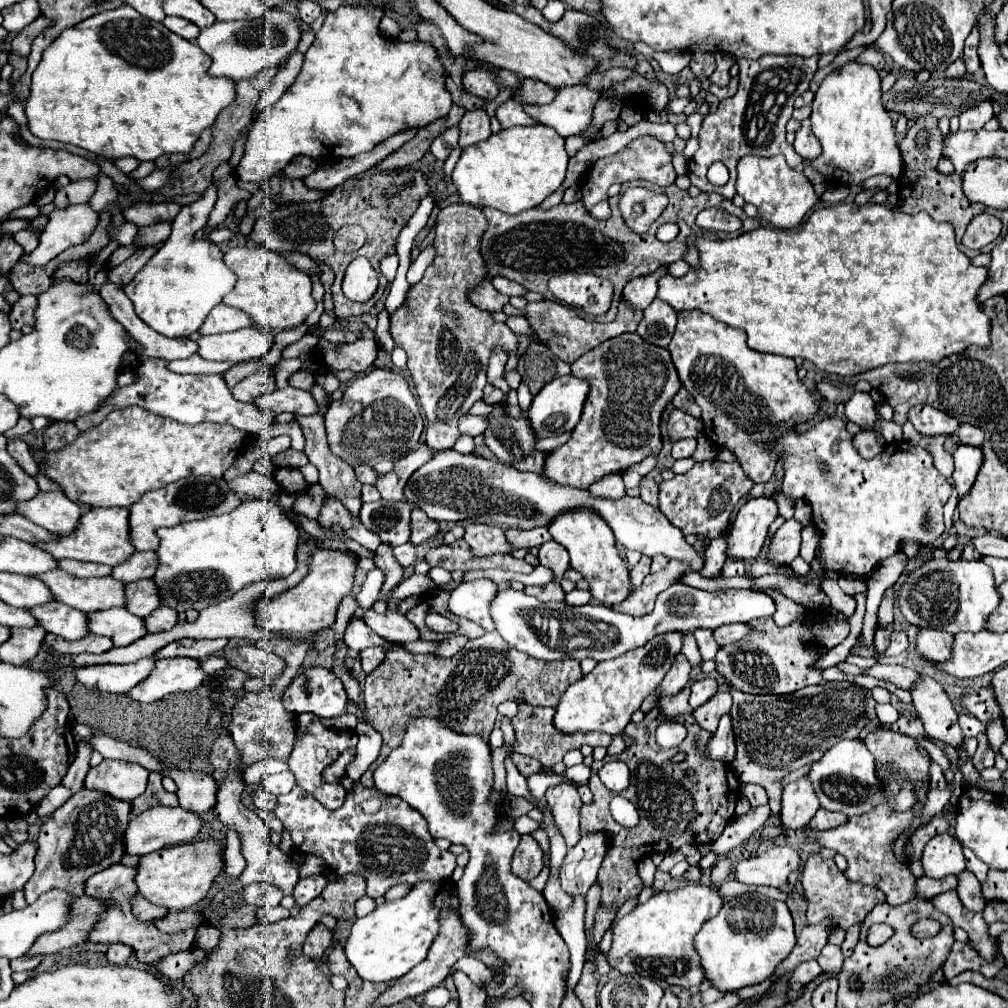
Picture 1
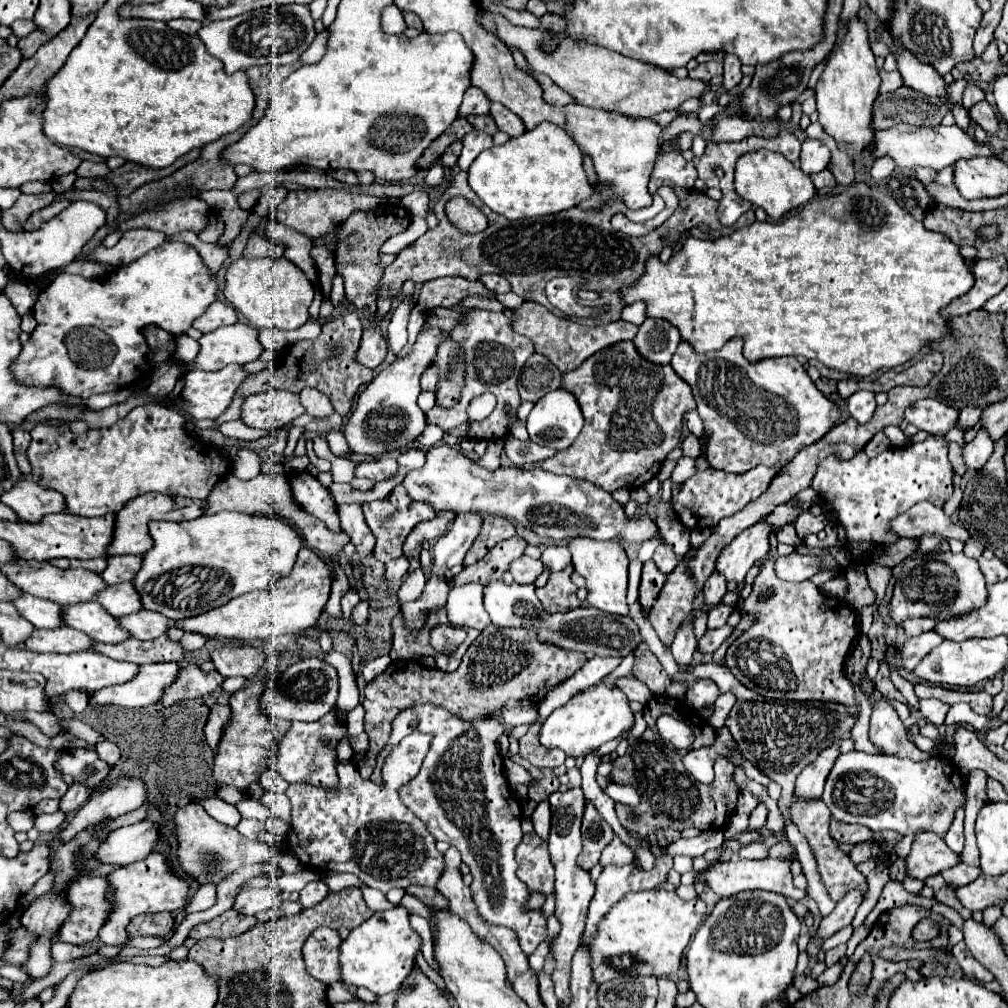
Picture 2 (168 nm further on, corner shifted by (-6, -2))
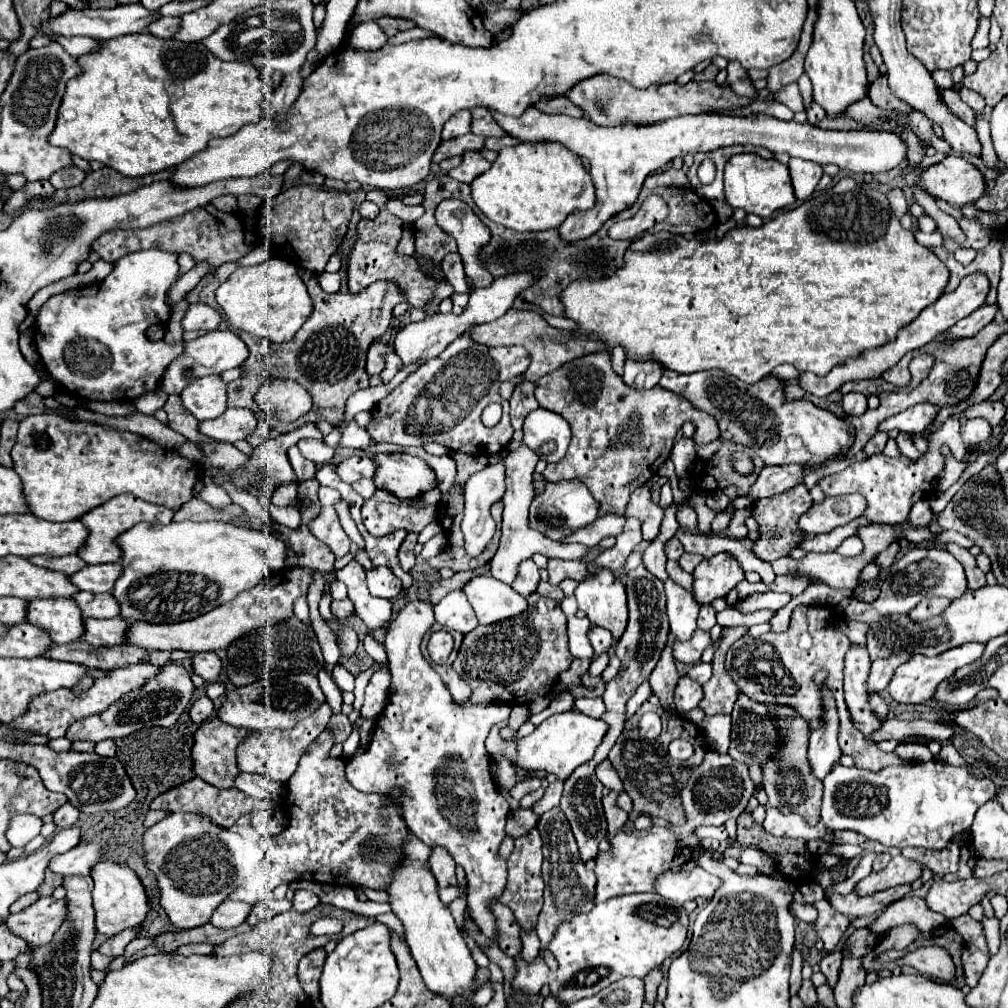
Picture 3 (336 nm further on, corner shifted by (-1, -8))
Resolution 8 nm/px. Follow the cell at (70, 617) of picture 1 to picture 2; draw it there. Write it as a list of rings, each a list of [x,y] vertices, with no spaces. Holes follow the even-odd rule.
[[[22,594],[16,598],[14,608],[22,618],[26,618],[34,628],[58,628],[62,626],[62,606],[44,598]]]

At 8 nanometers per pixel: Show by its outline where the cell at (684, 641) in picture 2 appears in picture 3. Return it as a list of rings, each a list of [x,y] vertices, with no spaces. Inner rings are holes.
[[[671,578],[665,580],[665,594],[667,594],[667,614],[671,634],[675,636],[675,640],[693,638],[693,632],[697,630],[695,622],[699,614],[699,604],[691,598],[687,590],[683,590]]]

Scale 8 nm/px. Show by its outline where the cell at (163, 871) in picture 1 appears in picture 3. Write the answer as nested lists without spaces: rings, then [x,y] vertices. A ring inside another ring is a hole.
[[[101,862],[93,868],[91,878],[95,882],[93,888],[93,908],[95,908],[95,928],[103,936],[115,936],[125,928],[139,926],[147,914],[151,912],[149,898],[145,892],[143,882],[139,880],[137,872],[123,862]]]

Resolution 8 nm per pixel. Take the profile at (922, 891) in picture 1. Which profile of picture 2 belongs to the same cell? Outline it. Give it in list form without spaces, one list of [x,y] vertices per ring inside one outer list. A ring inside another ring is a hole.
[[[958,864],[958,866],[952,866],[952,868],[944,870],[942,876],[944,876],[946,882],[954,882],[956,886],[966,886],[966,884],[974,882],[978,876],[982,876],[982,870],[976,868],[976,866]]]

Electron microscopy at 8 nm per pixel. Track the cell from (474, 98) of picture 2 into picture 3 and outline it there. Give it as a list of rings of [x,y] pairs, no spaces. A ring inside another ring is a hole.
[[[459,110],[459,112],[457,112],[453,118],[449,118],[449,122],[443,126],[441,138],[443,138],[443,140],[449,140],[449,138],[455,138],[455,136],[461,136],[461,134],[471,132],[471,130],[469,130],[469,122],[471,122],[471,110]]]

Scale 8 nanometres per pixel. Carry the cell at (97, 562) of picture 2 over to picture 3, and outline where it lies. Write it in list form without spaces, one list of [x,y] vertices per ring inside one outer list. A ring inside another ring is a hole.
[[[35,556],[31,558],[31,562],[35,566],[43,566],[43,568],[49,568],[49,570],[59,570],[59,572],[65,572],[65,574],[75,574],[79,568],[85,566],[85,562],[81,562],[79,556],[63,556],[63,558],[49,558],[49,556]]]

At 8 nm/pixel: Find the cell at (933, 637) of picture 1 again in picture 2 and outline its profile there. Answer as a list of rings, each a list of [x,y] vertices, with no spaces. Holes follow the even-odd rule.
[[[932,630],[930,632],[924,632],[916,638],[908,638],[902,648],[898,650],[900,652],[900,668],[906,668],[906,670],[914,670],[916,664],[926,656],[926,652],[930,652],[932,648],[936,648],[942,640],[942,636],[934,634]]]

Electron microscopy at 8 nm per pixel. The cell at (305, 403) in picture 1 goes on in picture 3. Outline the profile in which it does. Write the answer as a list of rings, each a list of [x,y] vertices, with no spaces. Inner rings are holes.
[[[227,408],[225,414],[221,414],[215,420],[203,420],[199,422],[199,430],[213,440],[221,442],[237,442],[245,440],[251,432],[253,426],[257,426],[255,412],[253,410],[237,410],[237,408]]]

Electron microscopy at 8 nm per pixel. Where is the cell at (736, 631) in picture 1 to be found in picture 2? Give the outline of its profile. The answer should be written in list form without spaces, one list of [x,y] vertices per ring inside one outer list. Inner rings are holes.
[[[724,624],[724,626],[716,628],[716,630],[706,630],[704,636],[698,640],[698,650],[700,650],[702,654],[712,654],[712,652],[718,650],[718,646],[720,646],[730,634],[732,634],[732,626],[728,626],[728,624]]]

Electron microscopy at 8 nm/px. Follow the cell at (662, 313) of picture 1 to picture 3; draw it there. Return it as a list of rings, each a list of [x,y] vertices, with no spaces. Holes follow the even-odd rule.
[[[625,360],[623,380],[631,388],[653,388],[657,386],[663,370],[657,366],[657,362],[629,362]]]

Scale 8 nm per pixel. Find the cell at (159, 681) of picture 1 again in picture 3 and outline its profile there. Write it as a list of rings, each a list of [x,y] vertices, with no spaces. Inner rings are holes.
[[[133,664],[133,666],[111,670],[109,676],[99,678],[81,696],[73,696],[71,690],[55,690],[55,692],[49,692],[49,694],[41,694],[37,698],[33,698],[33,702],[29,704],[29,710],[21,718],[11,722],[9,728],[23,730],[23,732],[33,732],[33,734],[45,734],[47,738],[61,738],[73,722],[77,722],[77,720],[81,720],[89,714],[99,714],[101,710],[107,710],[113,702],[119,702],[119,698],[129,694],[129,690],[137,690],[137,686],[145,686],[145,682],[149,678],[153,678],[153,674],[157,674],[157,668],[161,668],[161,666]]]

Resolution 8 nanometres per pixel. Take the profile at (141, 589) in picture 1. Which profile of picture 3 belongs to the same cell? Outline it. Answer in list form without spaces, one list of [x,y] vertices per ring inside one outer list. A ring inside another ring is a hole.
[[[77,592],[73,600],[79,604],[83,616],[87,618],[115,618],[121,614],[121,606],[117,606],[111,592],[103,592],[103,594]]]

